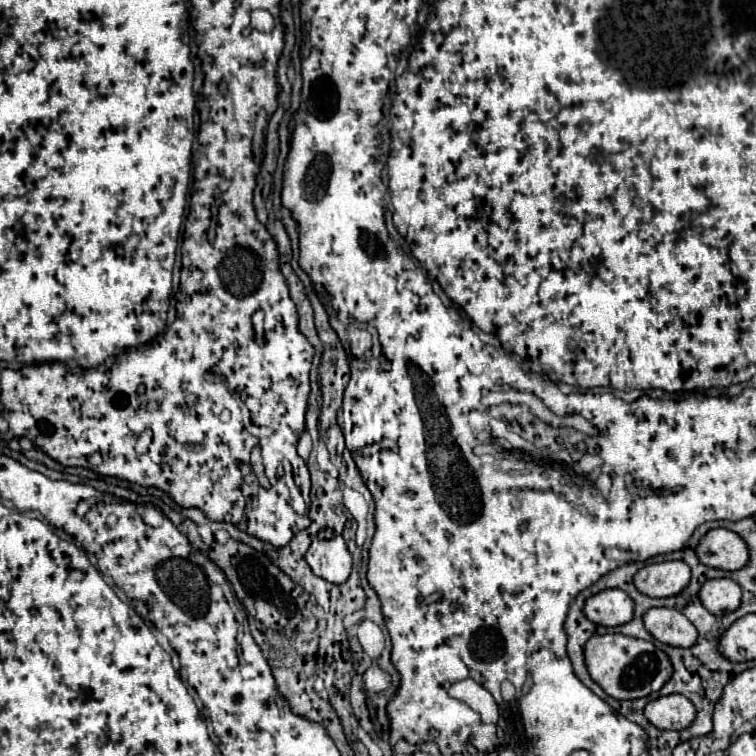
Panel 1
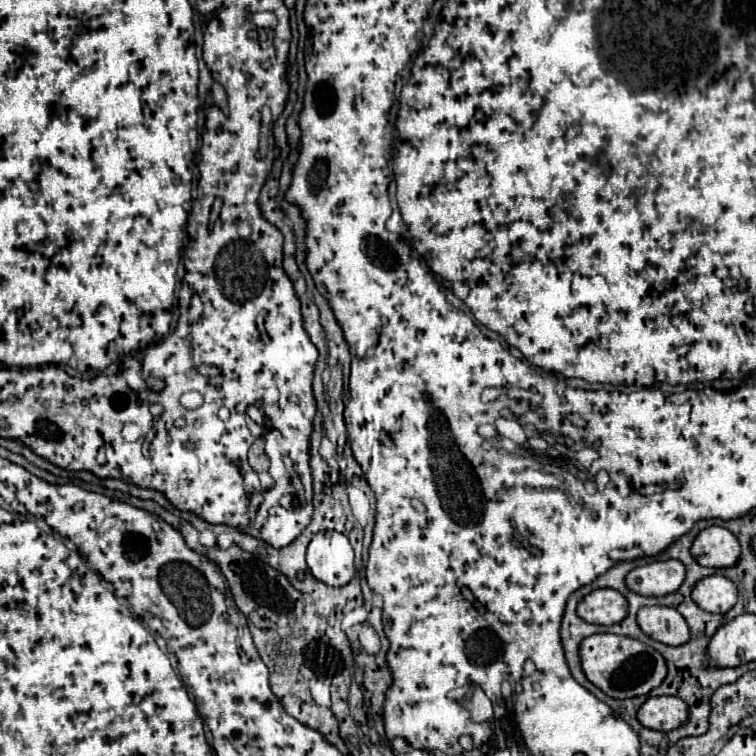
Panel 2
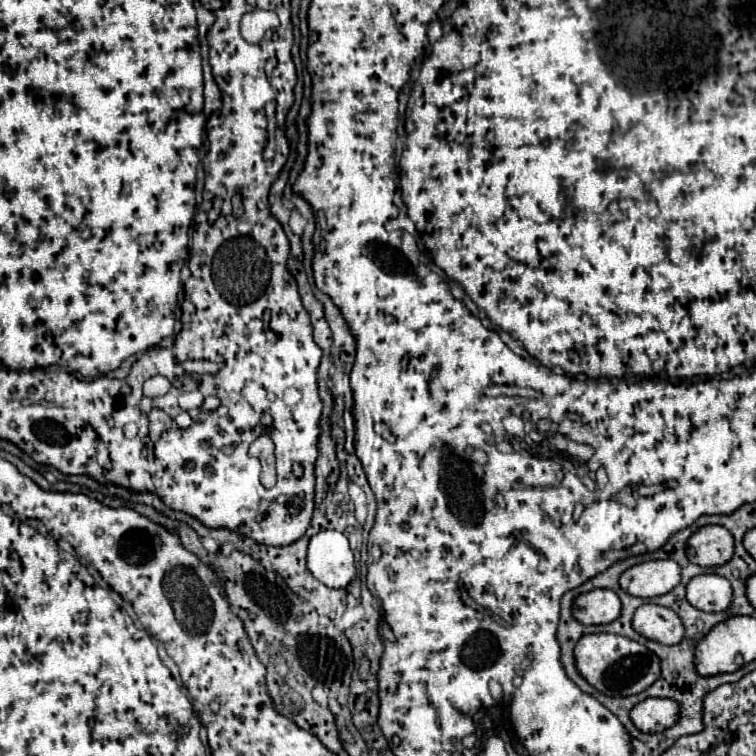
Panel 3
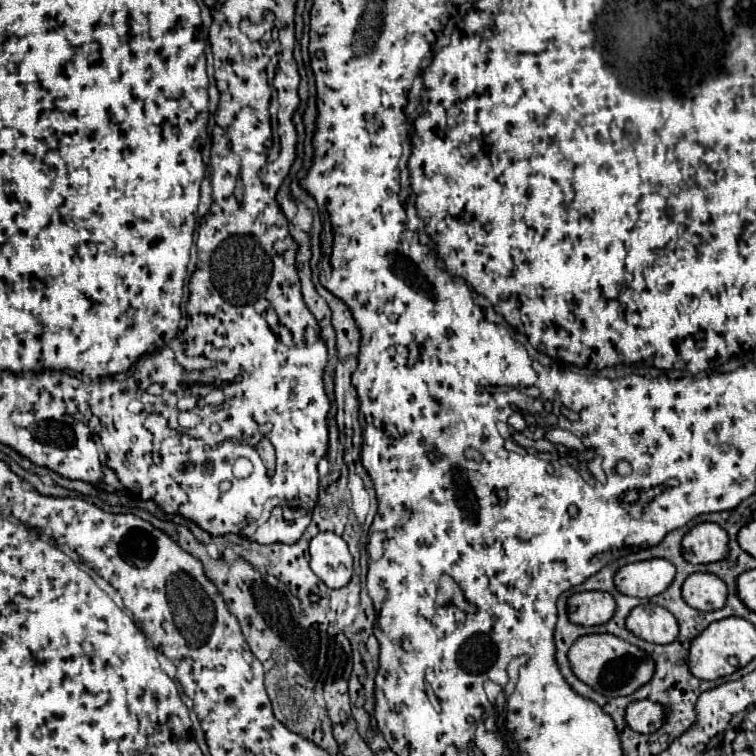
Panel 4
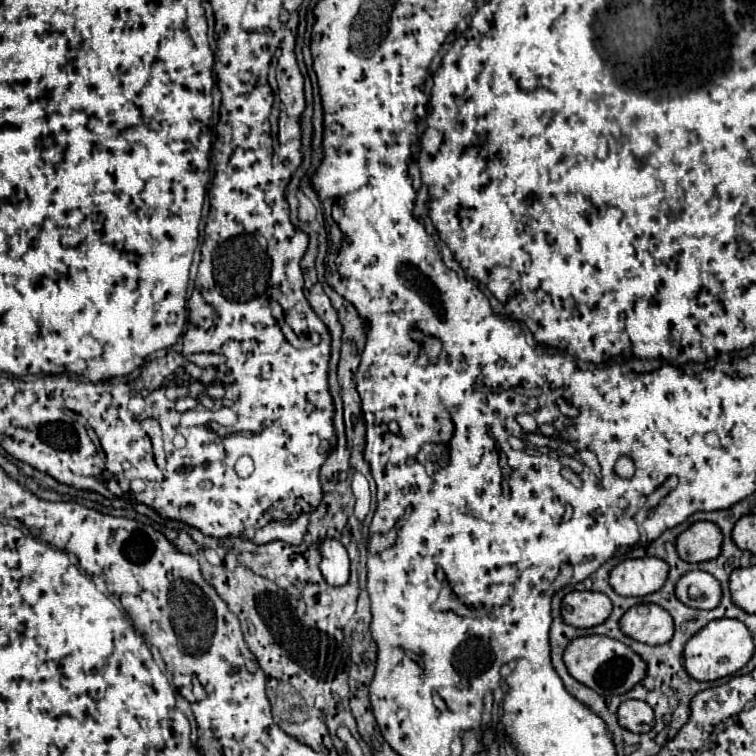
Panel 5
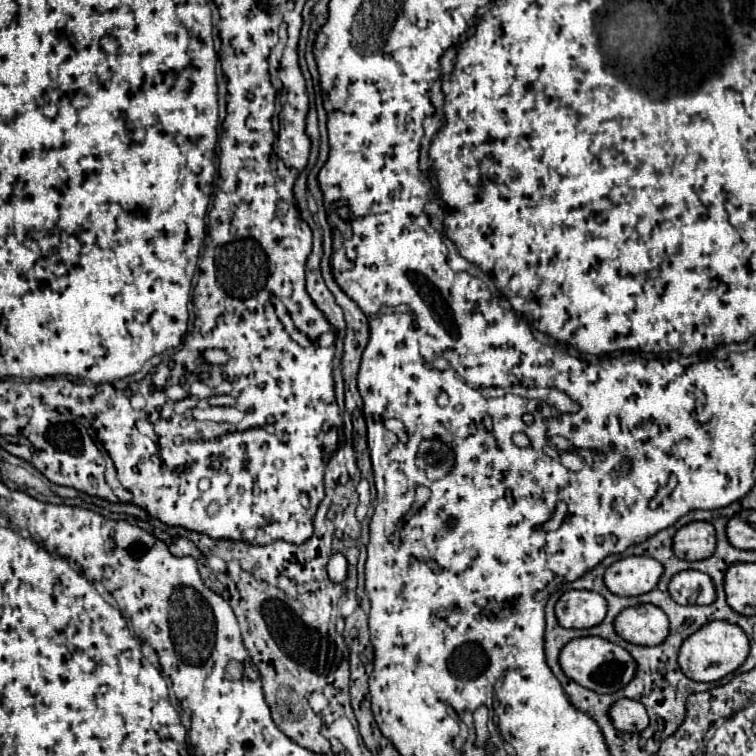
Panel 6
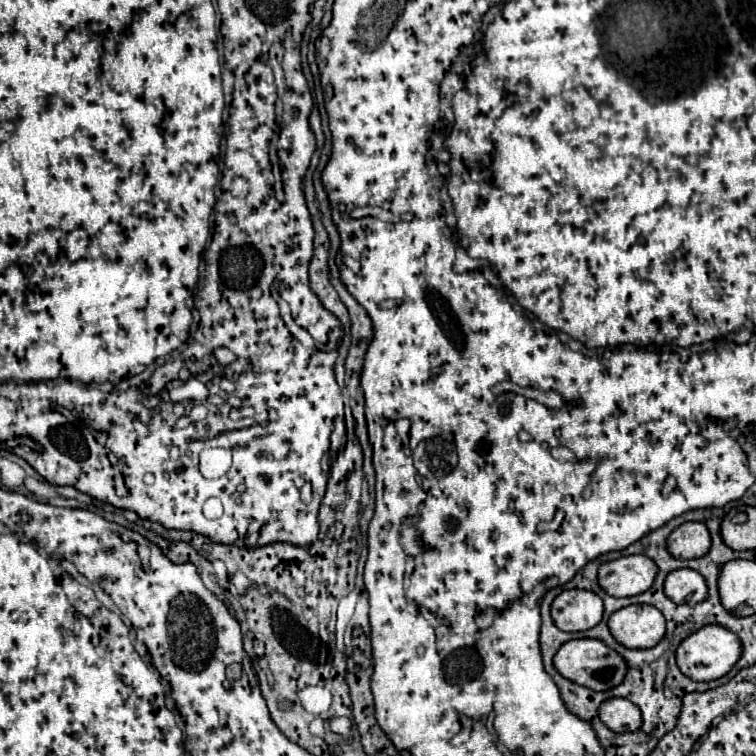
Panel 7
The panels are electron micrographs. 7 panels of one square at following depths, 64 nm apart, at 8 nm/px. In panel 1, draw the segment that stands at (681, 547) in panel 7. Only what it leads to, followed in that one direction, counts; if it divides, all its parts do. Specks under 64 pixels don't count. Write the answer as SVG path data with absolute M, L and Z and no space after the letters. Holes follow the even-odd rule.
M726 528L708 530L698 546L696 556L704 566L720 570L736 570L748 562L748 548L736 532Z

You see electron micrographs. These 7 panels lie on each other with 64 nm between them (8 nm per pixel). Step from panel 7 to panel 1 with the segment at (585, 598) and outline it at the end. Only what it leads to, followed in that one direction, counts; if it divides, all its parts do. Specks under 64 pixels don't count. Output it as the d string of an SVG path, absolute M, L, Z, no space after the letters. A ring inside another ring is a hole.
M616 588L590 596L582 608L584 616L600 626L620 626L632 620L632 598Z

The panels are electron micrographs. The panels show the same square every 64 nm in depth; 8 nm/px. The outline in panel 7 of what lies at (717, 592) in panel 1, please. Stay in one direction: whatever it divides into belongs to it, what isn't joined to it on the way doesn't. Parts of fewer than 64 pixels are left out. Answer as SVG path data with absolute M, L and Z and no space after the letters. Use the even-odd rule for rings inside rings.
M690 568L672 570L664 580L664 594L676 604L698 604L708 594L706 580Z

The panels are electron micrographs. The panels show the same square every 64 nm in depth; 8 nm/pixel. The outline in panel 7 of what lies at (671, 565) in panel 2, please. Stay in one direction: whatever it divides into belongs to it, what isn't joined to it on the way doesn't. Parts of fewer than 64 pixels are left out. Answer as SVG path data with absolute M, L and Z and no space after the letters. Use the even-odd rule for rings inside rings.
M632 554L620 556L610 562L602 562L598 568L600 588L616 598L636 596L646 592L656 578L656 564L648 556Z

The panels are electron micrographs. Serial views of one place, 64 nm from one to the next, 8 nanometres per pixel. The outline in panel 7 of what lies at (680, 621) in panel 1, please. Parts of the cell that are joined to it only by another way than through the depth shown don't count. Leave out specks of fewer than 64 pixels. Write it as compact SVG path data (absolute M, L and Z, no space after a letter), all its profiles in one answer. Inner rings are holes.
M646 604L620 608L608 618L608 628L616 642L626 648L652 648L666 632L664 616Z

